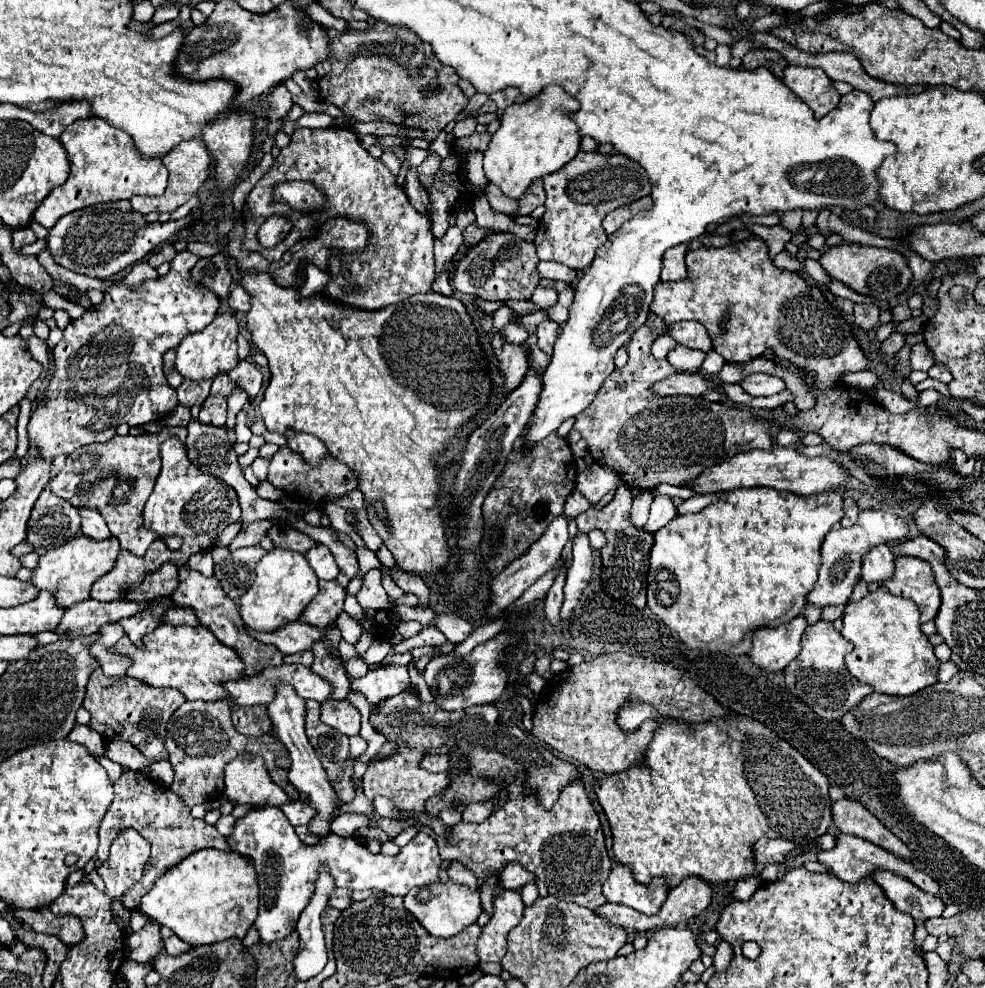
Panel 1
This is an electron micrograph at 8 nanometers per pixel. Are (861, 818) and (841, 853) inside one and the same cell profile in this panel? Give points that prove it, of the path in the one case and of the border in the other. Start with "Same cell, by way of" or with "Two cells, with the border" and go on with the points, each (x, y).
Two cells, with the border (836, 831), (855, 834), (902, 858)

